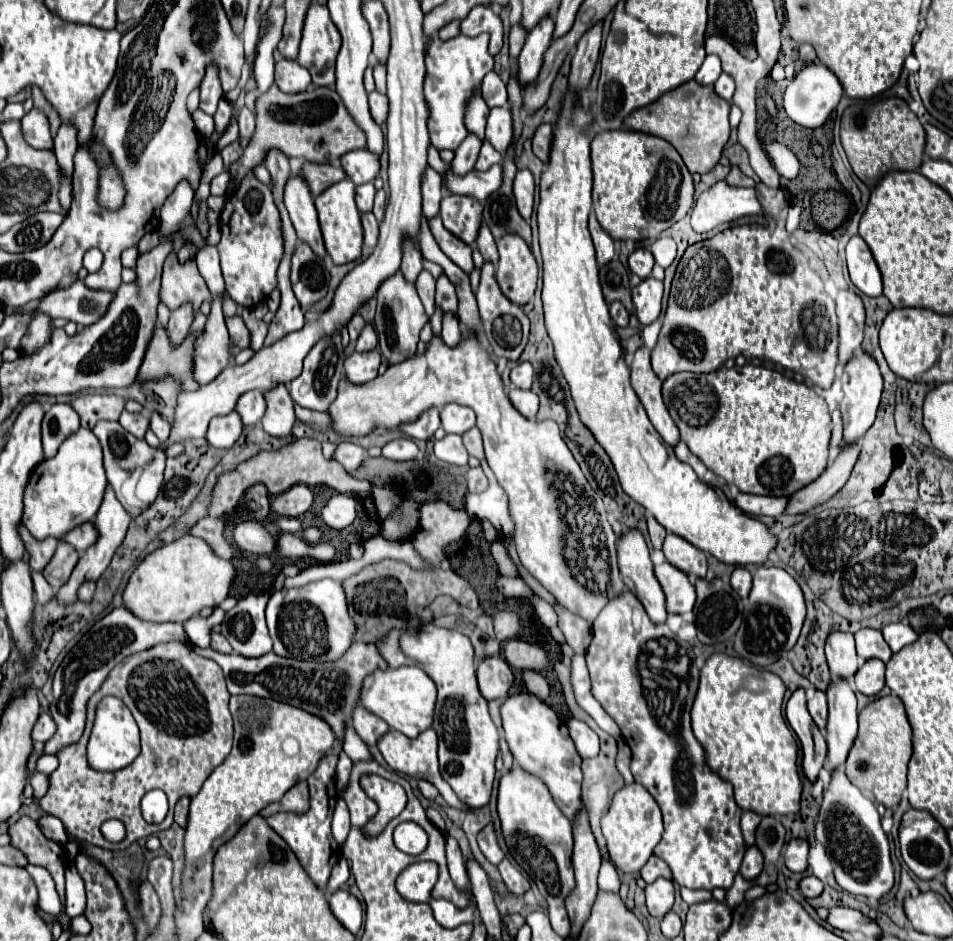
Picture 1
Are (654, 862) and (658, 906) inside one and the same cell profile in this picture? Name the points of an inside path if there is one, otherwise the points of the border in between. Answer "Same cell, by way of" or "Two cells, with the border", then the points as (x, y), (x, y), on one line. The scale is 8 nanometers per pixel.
Two cells, with the border (647, 883), (651, 884), (652, 882), (654, 882), (654, 880), (657, 880), (661, 877), (667, 878), (668, 880), (672, 881)

